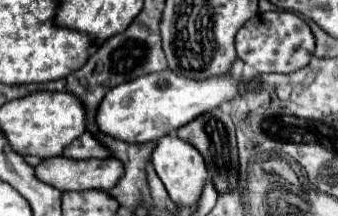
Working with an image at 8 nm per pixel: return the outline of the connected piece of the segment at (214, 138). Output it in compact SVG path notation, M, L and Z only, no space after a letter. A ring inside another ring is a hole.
M217 107L213 111L207 111L205 115L199 115L191 123L183 125L177 131L177 137L179 139L185 139L193 147L197 147L197 151L203 155L203 159L207 163L209 177L213 179L217 191L227 191L231 187L237 187L237 181L239 181L239 159L237 159L235 125L233 125L229 113L221 111L221 107Z

